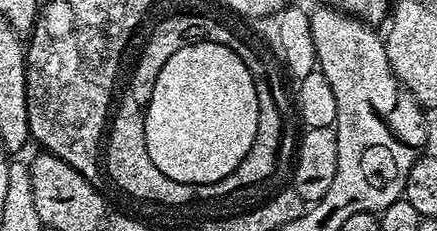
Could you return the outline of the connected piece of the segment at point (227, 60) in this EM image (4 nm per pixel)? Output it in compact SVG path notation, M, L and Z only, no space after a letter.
M206 41L190 43L181 49L177 49L177 53L173 53L173 57L169 57L169 61L165 61L165 69L161 69L161 73L157 73L157 85L153 85L153 97L145 108L147 112L145 117L145 145L149 145L149 155L157 168L161 169L162 173L172 178L173 181L193 183L221 181L223 177L233 173L233 169L240 165L242 158L248 153L249 147L253 143L253 137L256 136L258 101L253 77L250 76L249 69L246 68L247 59L241 56L242 54L239 51L225 49L225 45L217 45Z

